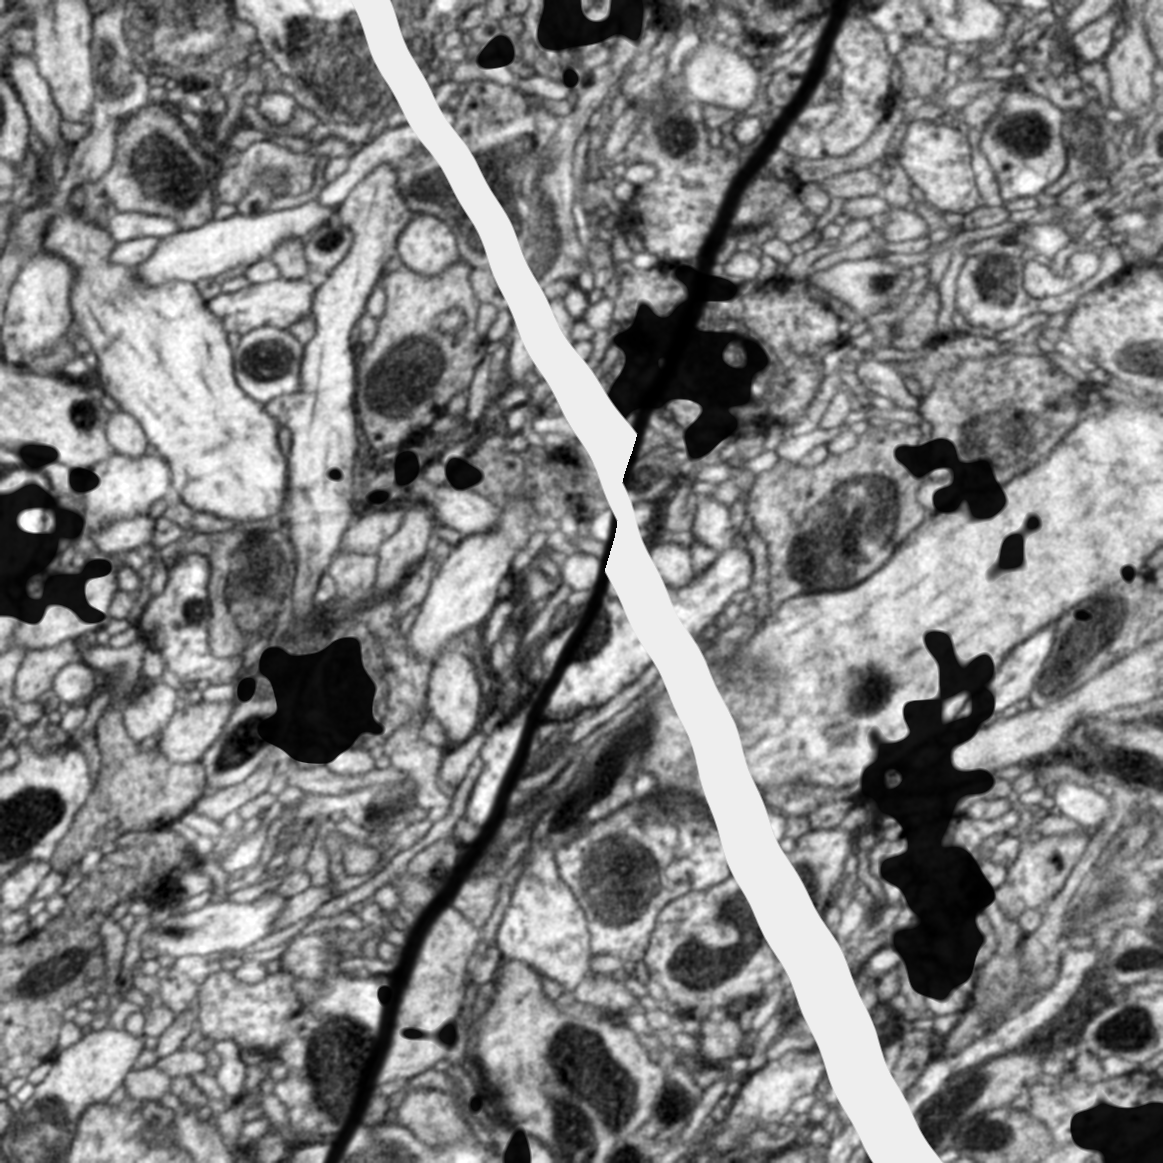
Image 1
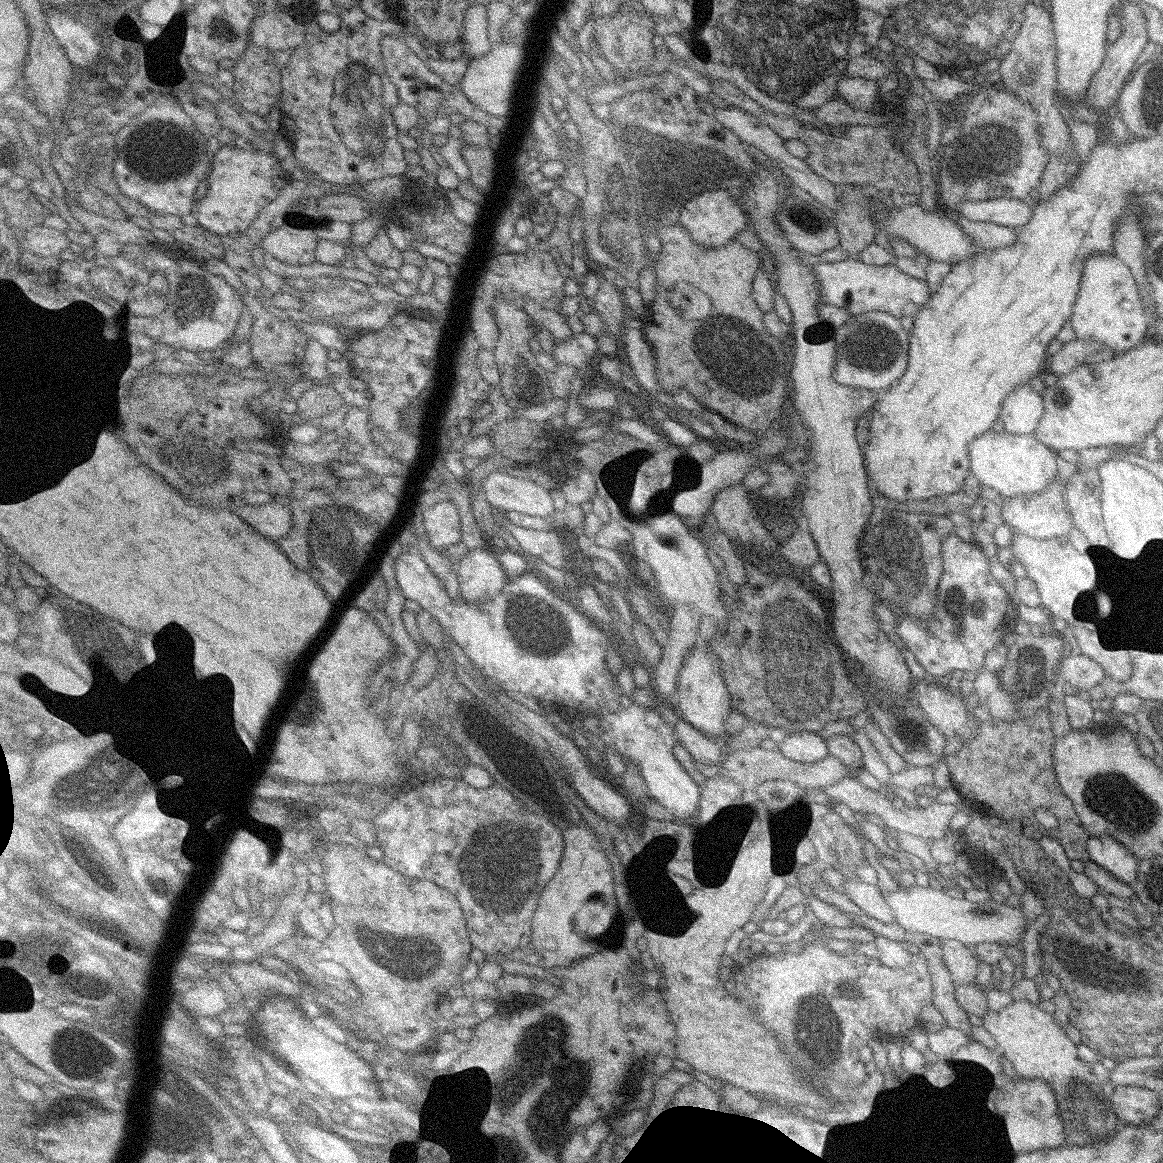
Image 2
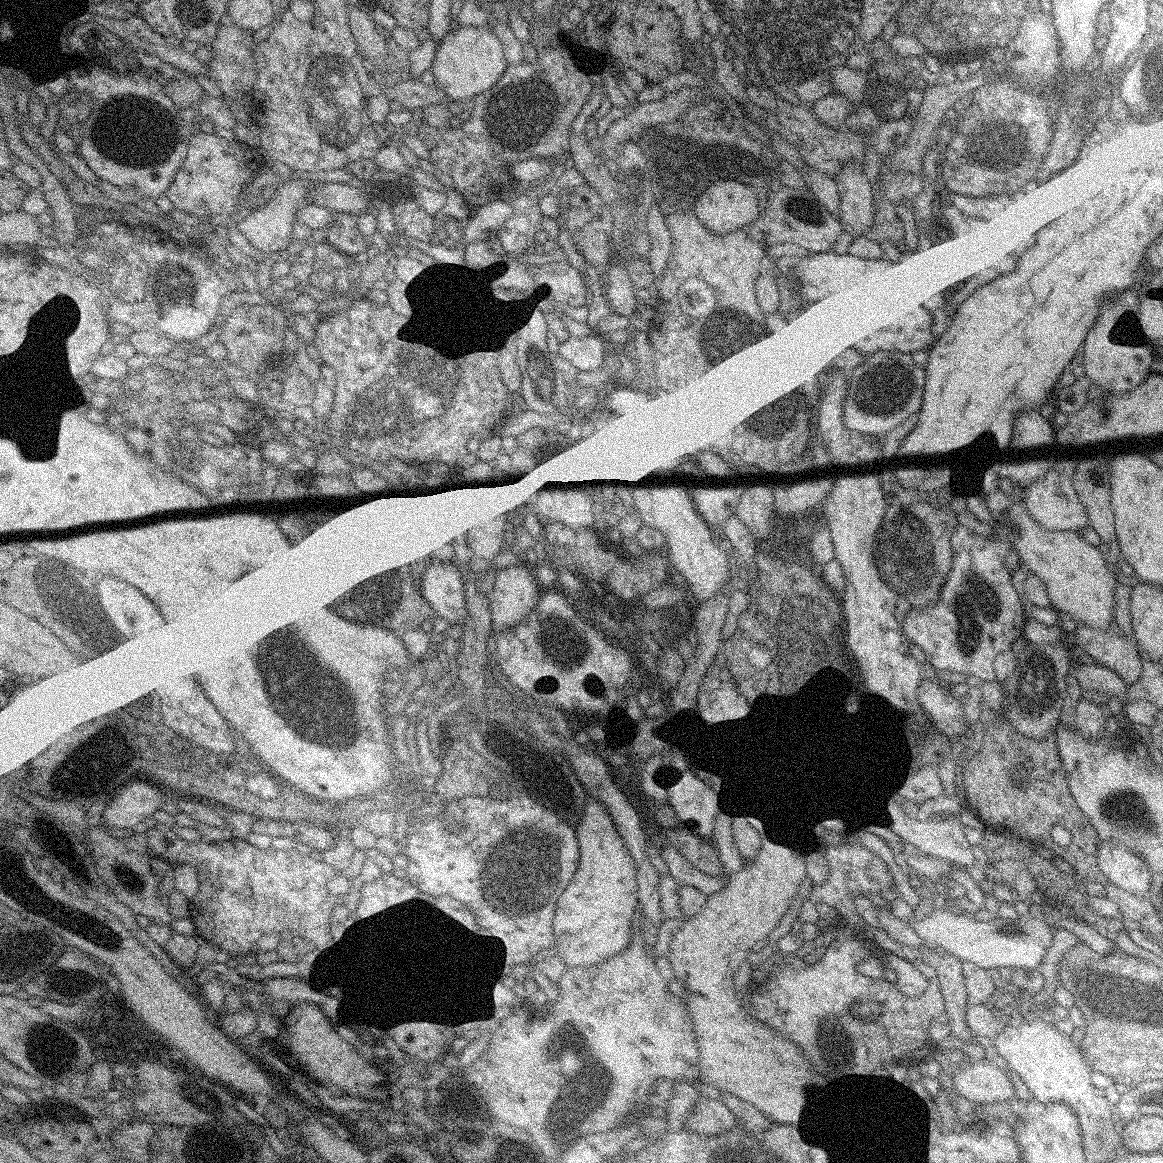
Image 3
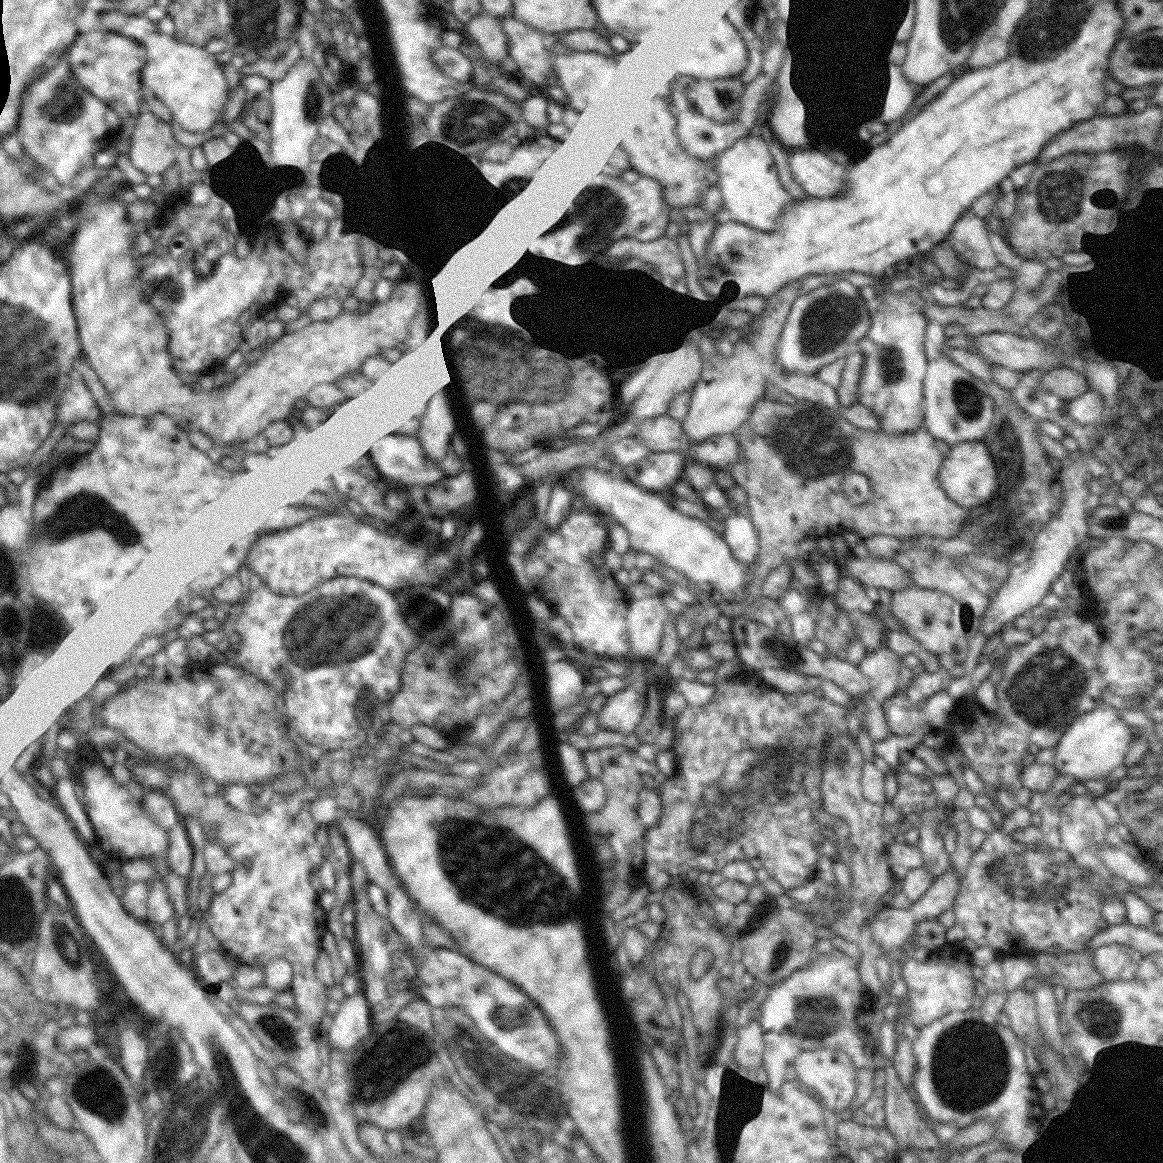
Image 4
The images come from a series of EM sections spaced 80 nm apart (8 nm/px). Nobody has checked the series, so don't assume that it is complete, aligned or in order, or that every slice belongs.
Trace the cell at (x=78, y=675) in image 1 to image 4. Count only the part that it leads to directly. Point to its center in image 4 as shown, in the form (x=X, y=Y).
(x=487, y=35)

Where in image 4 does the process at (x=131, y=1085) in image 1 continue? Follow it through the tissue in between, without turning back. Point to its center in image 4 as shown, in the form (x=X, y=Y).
(x=153, y=149)

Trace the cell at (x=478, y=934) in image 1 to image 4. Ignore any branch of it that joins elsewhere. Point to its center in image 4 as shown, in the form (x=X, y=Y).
(x=121, y=338)

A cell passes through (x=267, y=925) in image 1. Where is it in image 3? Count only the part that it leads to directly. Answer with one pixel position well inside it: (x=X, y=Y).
(x=1022, y=944)

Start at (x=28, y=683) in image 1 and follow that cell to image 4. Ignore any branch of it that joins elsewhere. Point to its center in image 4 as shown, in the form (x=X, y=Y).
(x=531, y=49)

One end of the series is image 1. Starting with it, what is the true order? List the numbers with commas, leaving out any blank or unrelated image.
1, 2, 3, 4

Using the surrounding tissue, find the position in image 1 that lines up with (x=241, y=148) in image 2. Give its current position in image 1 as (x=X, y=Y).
(x=940, y=128)

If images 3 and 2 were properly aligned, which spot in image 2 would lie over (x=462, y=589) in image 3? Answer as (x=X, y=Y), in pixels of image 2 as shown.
(x=426, y=571)

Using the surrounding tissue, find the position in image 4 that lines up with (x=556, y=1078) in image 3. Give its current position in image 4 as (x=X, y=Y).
(x=80, y=546)

